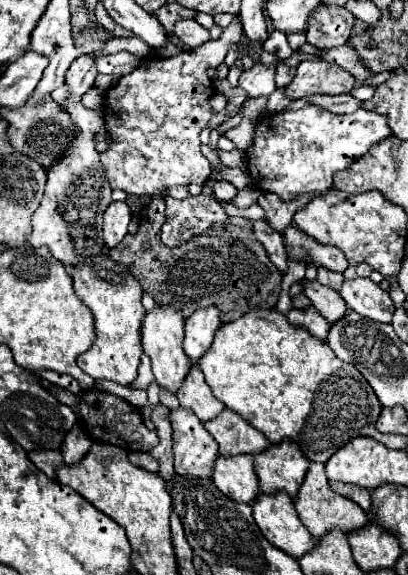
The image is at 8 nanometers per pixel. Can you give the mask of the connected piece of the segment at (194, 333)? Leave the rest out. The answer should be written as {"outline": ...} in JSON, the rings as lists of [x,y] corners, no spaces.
{"outline":[[[215,306],[195,310],[193,316],[185,320],[183,350],[193,362],[197,362],[209,350],[219,326],[221,326],[221,320],[219,320],[219,310]]]}

